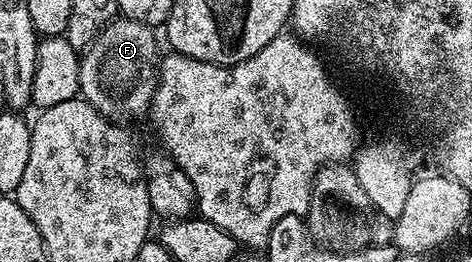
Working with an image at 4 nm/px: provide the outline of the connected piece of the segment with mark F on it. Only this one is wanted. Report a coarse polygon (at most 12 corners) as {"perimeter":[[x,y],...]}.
{"perimeter":[[116,17],[79,60],[79,95],[112,121],[151,110],[156,28]]}

